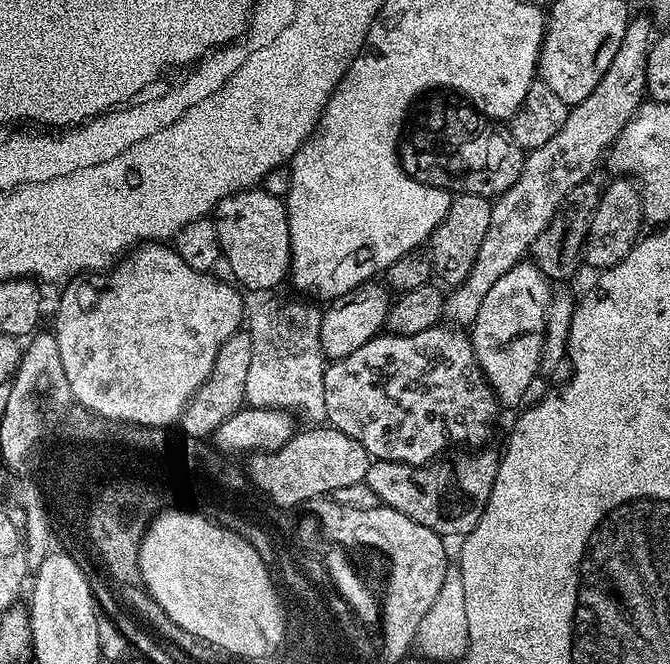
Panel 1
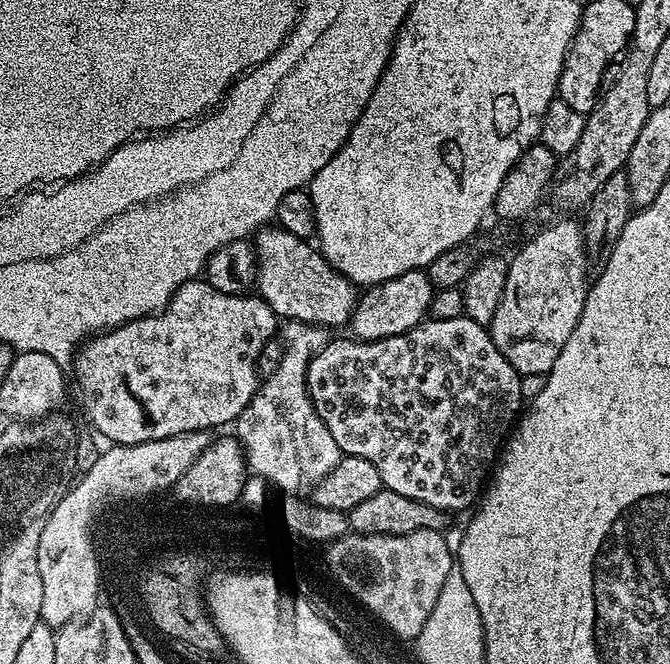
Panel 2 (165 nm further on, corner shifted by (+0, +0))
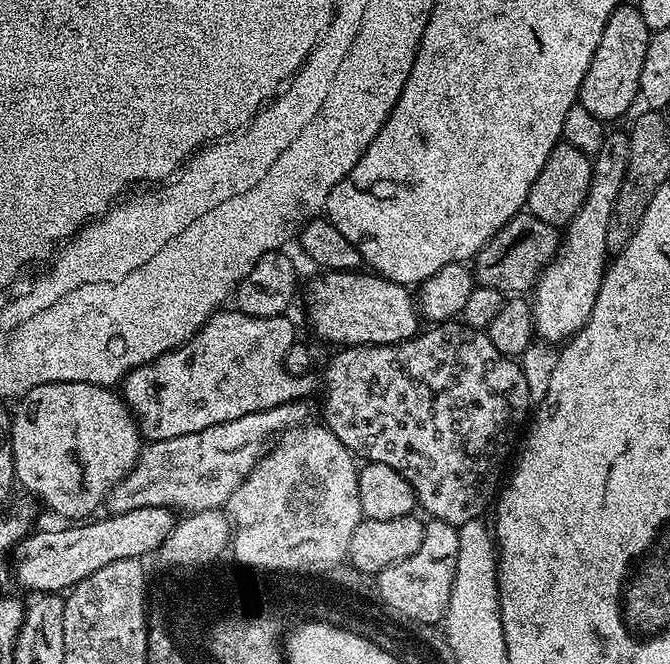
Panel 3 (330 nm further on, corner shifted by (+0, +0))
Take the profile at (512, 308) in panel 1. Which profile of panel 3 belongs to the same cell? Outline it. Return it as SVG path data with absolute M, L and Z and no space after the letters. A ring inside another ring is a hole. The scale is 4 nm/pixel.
M609 131L602 142L602 150L598 150L592 160L592 182L586 202L566 225L556 257L540 272L530 292L532 331L541 341L556 346L571 340L582 330L582 326L586 326L594 310L610 256L606 230L610 230L610 214L614 210L629 158L628 132Z

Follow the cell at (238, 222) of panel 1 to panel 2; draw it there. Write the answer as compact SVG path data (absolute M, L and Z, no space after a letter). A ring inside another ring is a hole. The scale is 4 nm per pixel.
M265 226L255 233L255 287L261 300L275 310L277 317L319 324L335 330L352 319L358 299L357 285L346 279L307 239L290 234L279 226Z

